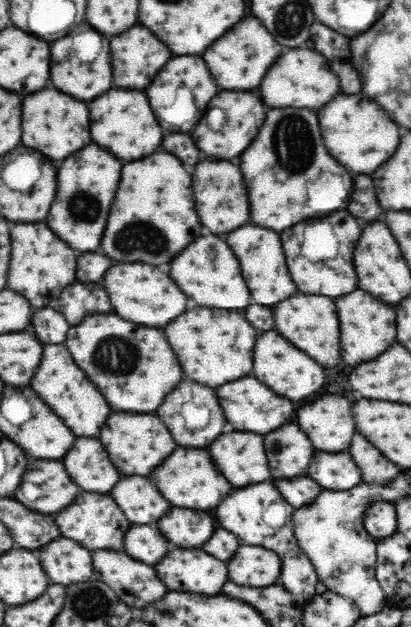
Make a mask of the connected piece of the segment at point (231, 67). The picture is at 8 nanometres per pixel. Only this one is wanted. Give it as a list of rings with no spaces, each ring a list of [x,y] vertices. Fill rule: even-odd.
[[[245,17],[223,39],[217,39],[217,43],[213,43],[213,47],[209,47],[203,55],[219,87],[241,91],[257,87],[263,81],[269,67],[281,57],[281,51],[283,47],[273,39],[269,29],[257,17]]]

